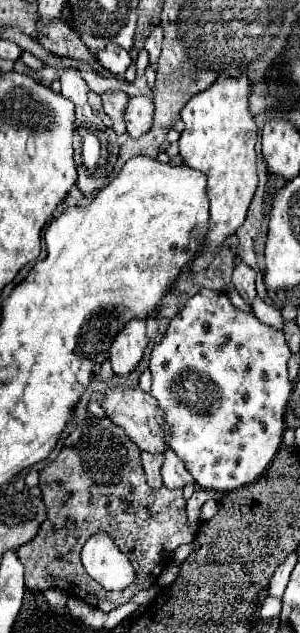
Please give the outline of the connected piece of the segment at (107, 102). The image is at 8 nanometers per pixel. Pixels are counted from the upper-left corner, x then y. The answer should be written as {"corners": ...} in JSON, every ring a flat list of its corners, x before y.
{"corners":[[118,92,118,94,102,94,102,104,104,104,104,112,108,114,108,118,112,120,112,130,122,136,126,132,126,126,124,126,124,110,128,106,128,96]]}

